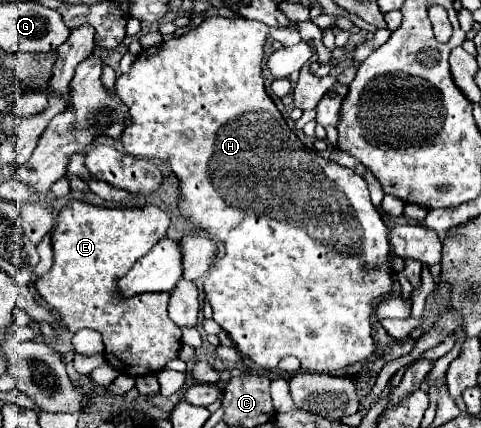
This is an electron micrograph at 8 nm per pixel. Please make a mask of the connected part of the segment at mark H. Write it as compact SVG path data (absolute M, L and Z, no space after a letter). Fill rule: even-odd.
M210 17L204 19L194 31L182 37L174 37L162 45L144 49L136 61L132 63L132 69L116 79L116 93L128 107L132 115L132 125L124 129L122 143L126 153L134 157L144 159L164 159L170 163L174 175L178 177L178 209L180 215L190 221L194 227L208 231L210 235L224 241L226 255L214 263L210 269L210 275L204 281L204 293L206 301L212 305L214 321L228 333L232 343L250 357L256 365L264 369L274 369L282 357L294 355L302 361L302 371L312 373L332 373L346 365L364 363L374 355L374 341L370 335L372 315L374 307L380 299L390 295L392 291L392 277L390 269L386 265L388 261L388 241L386 241L386 225L382 223L380 213L370 201L368 185L366 181L356 175L352 169L346 169L334 161L326 161L316 151L308 149L298 135L286 125L284 117L268 97L264 89L262 79L262 57L264 57L264 45L266 37L262 35L260 21L248 21L248 19L224 19L224 17ZM362 263L376 265L376 269L362 269Z

